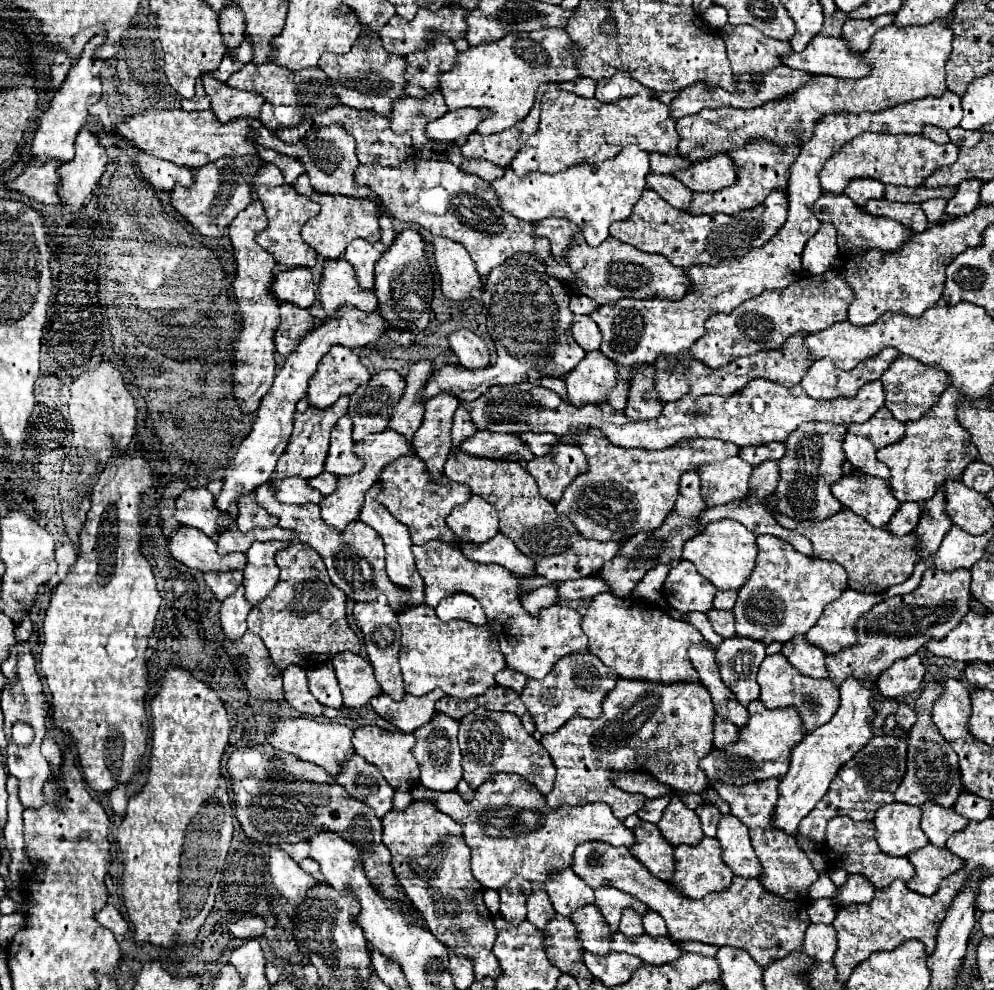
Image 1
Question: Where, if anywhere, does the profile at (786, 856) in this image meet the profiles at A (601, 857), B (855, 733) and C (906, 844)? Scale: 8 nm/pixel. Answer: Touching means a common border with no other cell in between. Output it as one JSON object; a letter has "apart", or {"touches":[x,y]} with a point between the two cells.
{"A":{"touches":[779,896]},"B":{"touches":[772,813]},"C":"apart"}

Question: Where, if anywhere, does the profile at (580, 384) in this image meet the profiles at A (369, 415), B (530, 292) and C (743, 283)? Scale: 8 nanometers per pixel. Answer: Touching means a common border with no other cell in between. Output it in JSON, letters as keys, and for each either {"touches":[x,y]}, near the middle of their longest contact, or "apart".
{"A":"apart","B":{"touches":[576,365]},"C":{"touches":[608,357]}}

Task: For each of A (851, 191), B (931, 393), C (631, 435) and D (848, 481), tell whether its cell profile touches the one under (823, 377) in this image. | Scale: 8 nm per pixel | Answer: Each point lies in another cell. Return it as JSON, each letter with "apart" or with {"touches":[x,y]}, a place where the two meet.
{"A":"apart","B":{"touches":[888,367]},"C":{"touches":[837,396]},"D":"apart"}

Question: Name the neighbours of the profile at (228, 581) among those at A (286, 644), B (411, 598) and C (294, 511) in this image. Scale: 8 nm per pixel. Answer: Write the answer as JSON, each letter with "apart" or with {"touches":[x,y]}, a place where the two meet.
{"A":"apart","B":"apart","C":"apart"}

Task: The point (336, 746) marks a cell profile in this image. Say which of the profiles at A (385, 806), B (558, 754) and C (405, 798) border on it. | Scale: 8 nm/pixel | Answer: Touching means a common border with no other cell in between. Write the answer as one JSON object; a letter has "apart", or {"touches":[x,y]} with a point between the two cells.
{"A":{"touches":[341,763]},"B":"apart","C":"apart"}

